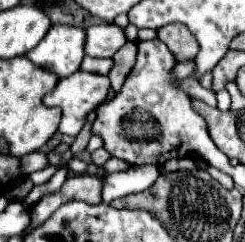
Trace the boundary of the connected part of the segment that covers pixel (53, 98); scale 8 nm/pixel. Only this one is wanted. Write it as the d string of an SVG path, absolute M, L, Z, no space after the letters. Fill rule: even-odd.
M77 71L69 77L59 79L57 87L45 95L47 107L61 107L63 119L59 131L69 137L77 137L85 125L87 115L105 103L109 93L109 77Z

